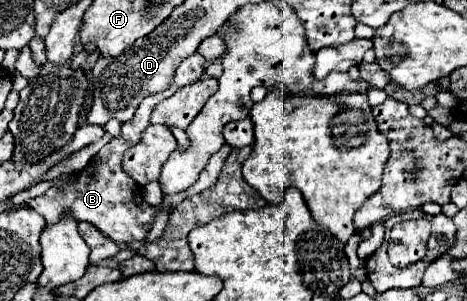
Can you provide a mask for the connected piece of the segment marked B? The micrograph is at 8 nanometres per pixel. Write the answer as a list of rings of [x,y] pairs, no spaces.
[[[192,54],[190,58],[186,58],[176,68],[176,74],[174,74],[174,80],[172,80],[170,88],[164,90],[164,92],[158,92],[158,94],[152,94],[152,96],[144,98],[142,104],[138,106],[134,118],[122,124],[120,138],[110,140],[88,162],[88,166],[74,176],[78,180],[70,180],[70,184],[60,186],[60,188],[50,188],[46,194],[42,194],[42,196],[38,196],[34,200],[28,200],[28,206],[34,208],[38,214],[42,214],[48,224],[58,222],[60,220],[60,214],[64,210],[70,210],[76,220],[94,224],[98,230],[102,230],[102,234],[106,234],[114,242],[126,242],[126,244],[130,244],[134,240],[144,240],[148,236],[150,228],[152,228],[152,220],[154,220],[156,208],[150,206],[142,198],[142,188],[124,172],[124,168],[122,168],[122,156],[124,156],[124,152],[128,148],[132,148],[134,144],[140,142],[144,130],[150,126],[150,114],[152,114],[154,106],[160,100],[172,96],[176,90],[180,90],[180,88],[184,88],[184,86],[200,80],[202,72],[204,72],[204,58],[200,58],[200,54]]]

